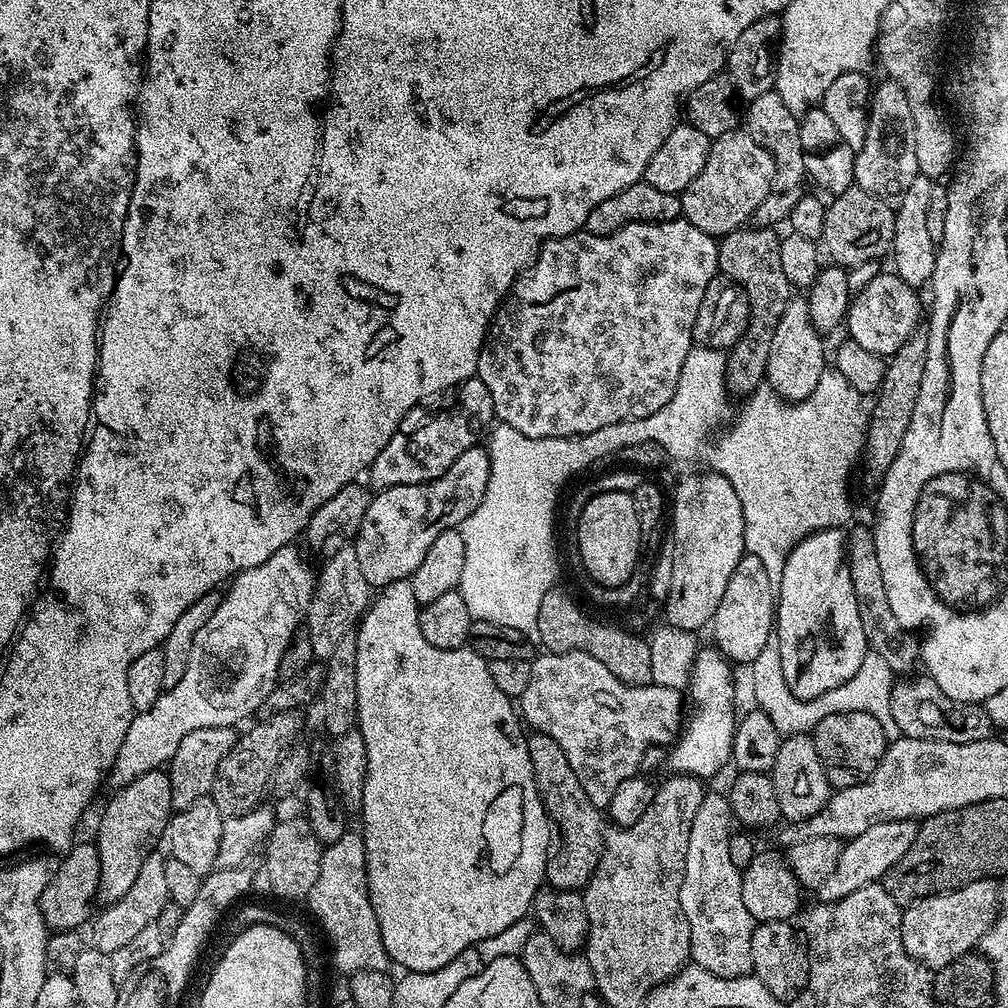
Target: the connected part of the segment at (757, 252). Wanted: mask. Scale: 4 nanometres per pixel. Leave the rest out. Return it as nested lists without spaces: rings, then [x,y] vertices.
[[[745,226],[718,240],[718,269],[743,290],[748,299],[748,325],[738,342],[727,353],[728,365],[724,380],[733,397],[747,398],[765,383],[774,330],[782,322],[782,313],[794,299],[794,289],[782,271],[781,237],[770,228]]]

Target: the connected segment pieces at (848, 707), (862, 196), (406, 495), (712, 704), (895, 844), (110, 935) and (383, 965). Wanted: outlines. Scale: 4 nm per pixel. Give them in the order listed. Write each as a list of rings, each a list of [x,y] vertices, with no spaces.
[[[775,629],[770,632],[765,646],[762,646],[761,653],[750,665],[748,672],[750,672],[752,696],[757,703],[755,705],[759,711],[767,714],[781,737],[807,735],[815,731],[818,722],[822,722],[823,718],[828,718],[832,714],[846,713],[871,714],[874,718],[878,718],[889,740],[899,740],[901,737],[898,724],[890,714],[890,694],[896,681],[896,674],[878,654],[870,650],[863,656],[862,666],[855,672],[853,678],[848,679],[842,686],[810,700],[798,699],[786,685],[782,669],[781,643],[778,642]]]
[[[853,186],[842,194],[832,196],[824,209],[822,248],[827,259],[829,256],[833,265],[845,270],[862,262],[883,261],[883,256],[885,259],[892,251],[895,217],[893,205],[885,197],[875,196],[861,188]]]
[[[477,446],[466,450],[446,474],[429,484],[403,484],[377,491],[369,499],[362,526],[354,537],[358,563],[369,589],[379,590],[390,582],[411,578],[434,538],[438,538],[442,530],[459,528],[466,517],[478,510],[489,478],[488,449]]]
[[[701,647],[697,651],[690,681],[690,693],[696,709],[693,712],[691,709],[678,739],[671,745],[670,756],[676,760],[696,760],[694,772],[700,778],[714,775],[724,763],[727,765],[732,759],[731,740],[736,733],[738,711],[731,670],[729,661],[715,647]]]
[[[895,820],[894,822],[878,822],[874,826],[867,828],[862,834],[853,836],[841,847],[838,866],[826,882],[818,889],[818,896],[821,901],[831,902],[846,898],[854,890],[862,890],[862,886],[875,884],[883,881],[884,876],[910,850],[910,846],[916,837],[917,821]]]
[[[154,850],[146,858],[146,862],[142,862],[142,870],[138,870],[138,878],[134,881],[134,886],[130,886],[130,890],[126,890],[126,894],[122,894],[120,900],[101,907],[100,917],[98,917],[98,912],[90,924],[90,929],[92,928],[91,947],[109,954],[117,952],[122,950],[122,946],[127,946],[144,927],[159,921],[162,910],[170,902],[166,890],[165,857],[159,856],[160,854],[159,851]]]
[[[346,830],[338,842],[327,845],[322,854],[322,866],[318,870],[318,882],[306,898],[306,905],[324,927],[332,943],[332,960],[343,974],[358,970],[388,972],[390,961],[386,946],[382,946],[382,934],[378,930],[378,918],[368,897],[366,874],[366,850],[364,837],[359,831]]]

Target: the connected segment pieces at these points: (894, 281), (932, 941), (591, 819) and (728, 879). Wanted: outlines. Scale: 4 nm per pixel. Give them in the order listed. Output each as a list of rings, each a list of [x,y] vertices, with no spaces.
[[[880,271],[871,282],[866,282],[862,291],[853,295],[846,317],[847,335],[862,350],[870,350],[870,354],[885,358],[893,356],[898,346],[902,346],[902,342],[906,342],[921,323],[920,300],[916,296],[919,296],[917,289],[902,282],[895,271]]]
[[[979,880],[970,882],[970,886],[962,886],[953,892],[943,892],[937,896],[927,896],[907,905],[901,911],[902,918],[902,946],[906,946],[906,954],[912,960],[924,964],[929,970],[942,966],[950,966],[958,958],[965,956],[979,945],[986,930],[996,921],[996,913],[1000,906],[1000,888],[996,880]]]
[[[532,732],[528,736],[528,753],[532,759],[534,782],[544,804],[544,812],[554,829],[555,839],[556,836],[560,839],[557,844],[555,841],[551,845],[546,858],[545,881],[554,888],[583,889],[594,874],[604,849],[605,817],[601,809],[590,802],[586,790],[582,790],[582,782],[578,782],[578,774],[570,770],[570,762],[566,762],[566,754],[562,754],[558,742],[541,732]]]
[[[705,791],[702,806],[698,806],[698,814],[694,814],[694,822],[690,826],[690,846],[686,846],[686,870],[680,891],[682,914],[686,914],[686,922],[690,926],[691,963],[722,978],[738,978],[752,972],[750,938],[754,921],[750,910],[746,910],[742,902],[741,869],[736,868],[734,862],[730,862],[730,838],[734,831],[731,815],[728,798],[723,791]]]

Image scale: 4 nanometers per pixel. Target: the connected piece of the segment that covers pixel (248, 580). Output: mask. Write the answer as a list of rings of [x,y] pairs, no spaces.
[[[289,546],[266,558],[262,566],[239,573],[227,588],[218,610],[194,638],[182,682],[161,692],[150,710],[133,715],[126,742],[122,742],[122,750],[118,750],[112,771],[106,776],[113,789],[134,782],[150,770],[164,768],[186,734],[206,730],[206,726],[231,728],[251,712],[259,713],[264,696],[276,688],[282,654],[286,654],[286,646],[297,635],[296,627],[301,627],[305,619],[316,576],[296,546]]]

